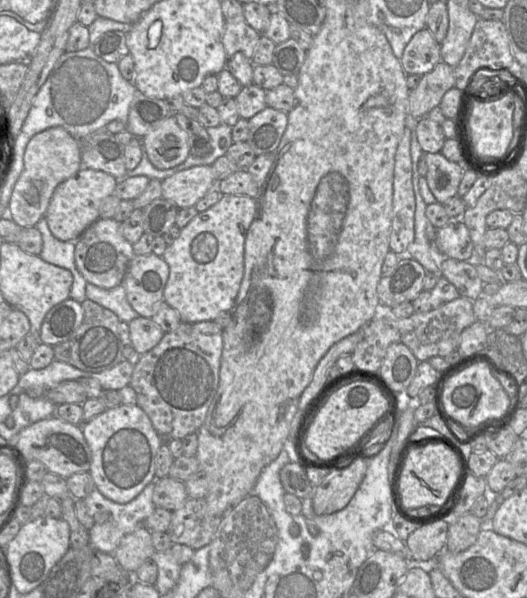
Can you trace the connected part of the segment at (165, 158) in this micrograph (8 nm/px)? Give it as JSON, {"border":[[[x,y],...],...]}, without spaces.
{"border":[[[169,115],[141,138],[149,161],[158,169],[181,164],[189,155],[188,134]]]}

